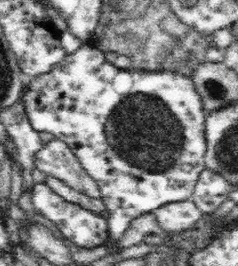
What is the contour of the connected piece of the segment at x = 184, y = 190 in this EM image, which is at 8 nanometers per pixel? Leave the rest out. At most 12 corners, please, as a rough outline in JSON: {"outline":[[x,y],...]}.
{"outline":[[82,46],[31,79],[36,130],[96,181],[110,239],[191,200],[193,80]]}

